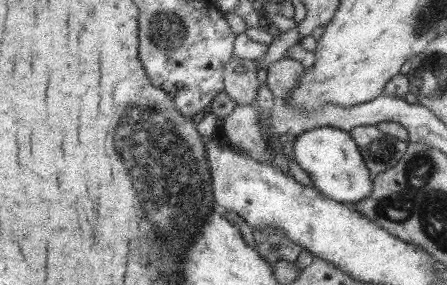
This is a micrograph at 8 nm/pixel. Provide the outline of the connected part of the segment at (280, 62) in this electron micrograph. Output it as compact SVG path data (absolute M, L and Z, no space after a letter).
M282 56L266 68L266 87L275 99L283 99L297 85L304 66L296 60Z

